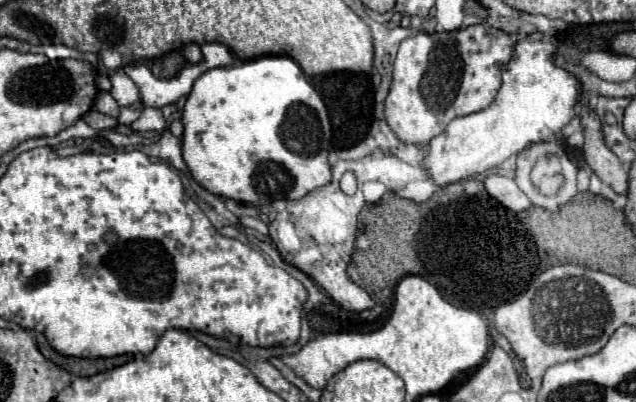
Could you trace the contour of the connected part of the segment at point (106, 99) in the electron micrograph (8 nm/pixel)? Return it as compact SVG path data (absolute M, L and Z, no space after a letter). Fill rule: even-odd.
M109 92L99 94L99 98L95 100L95 110L99 110L101 114L107 114L107 116L113 116L113 118L119 116L119 104L115 102L115 98Z

